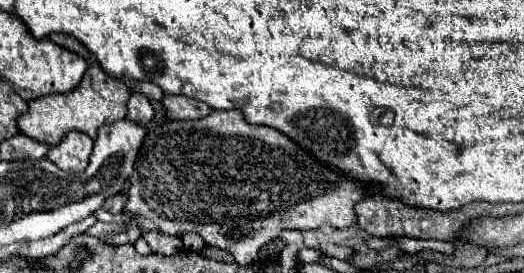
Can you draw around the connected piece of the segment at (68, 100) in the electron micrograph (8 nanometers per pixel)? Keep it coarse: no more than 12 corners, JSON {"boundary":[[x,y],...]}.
{"boundary":[[98,64],[72,92],[30,100],[20,134],[50,146],[126,116],[128,86]]}

